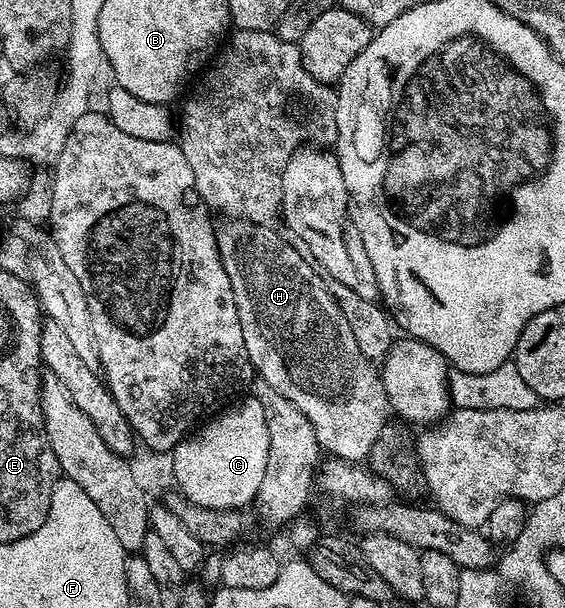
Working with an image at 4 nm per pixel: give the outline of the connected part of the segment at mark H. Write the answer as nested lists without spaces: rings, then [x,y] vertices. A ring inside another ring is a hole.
[[[242,219],[223,224],[222,228],[219,226],[215,230],[214,236],[224,273],[228,273],[228,281],[232,281],[232,297],[236,297],[236,313],[240,313],[240,329],[244,332],[250,364],[261,382],[288,397],[288,401],[292,401],[292,405],[312,421],[316,441],[327,456],[361,464],[369,456],[372,445],[376,445],[382,430],[388,426],[386,415],[391,414],[379,368],[360,353],[352,325],[342,312],[341,302],[337,298],[334,300],[333,293],[326,288],[327,280],[285,234],[277,235],[273,226],[246,223]]]

